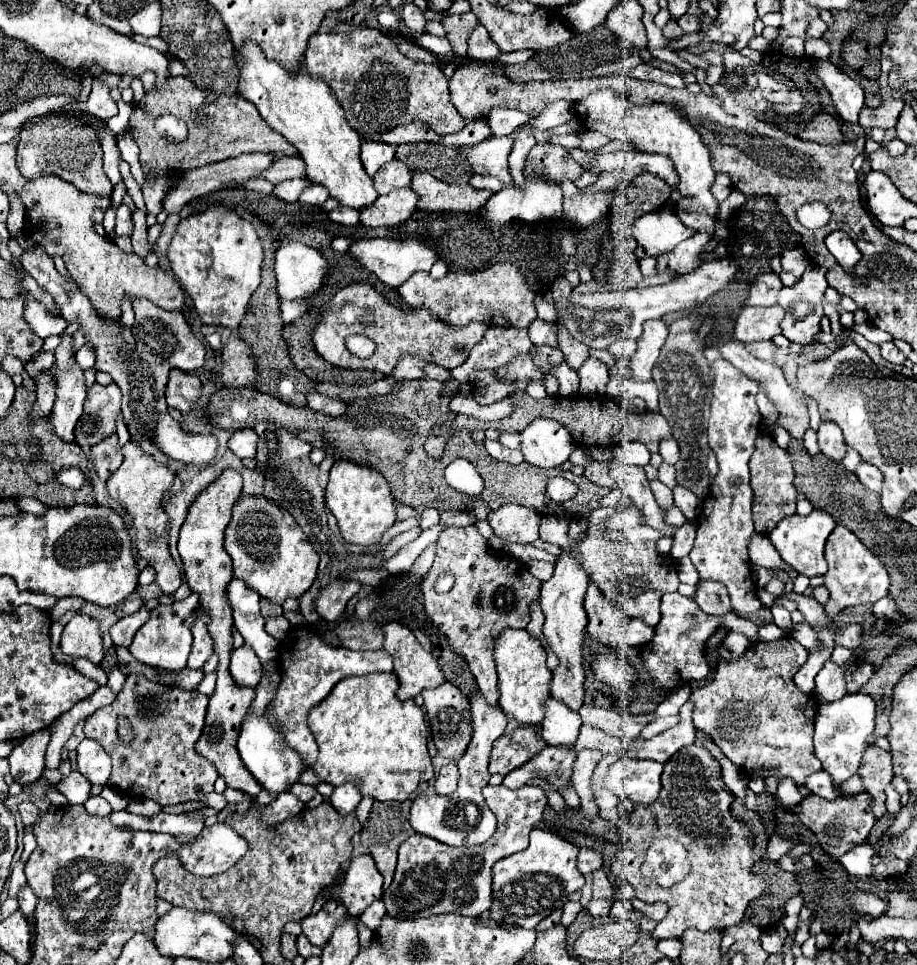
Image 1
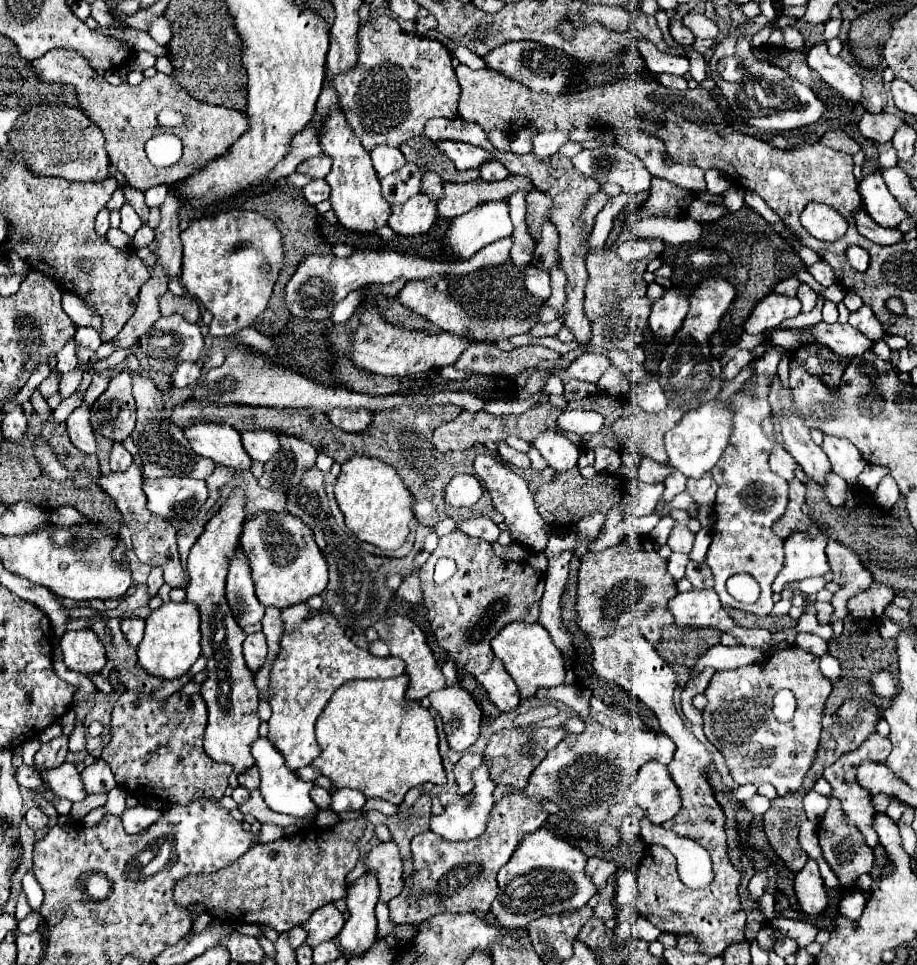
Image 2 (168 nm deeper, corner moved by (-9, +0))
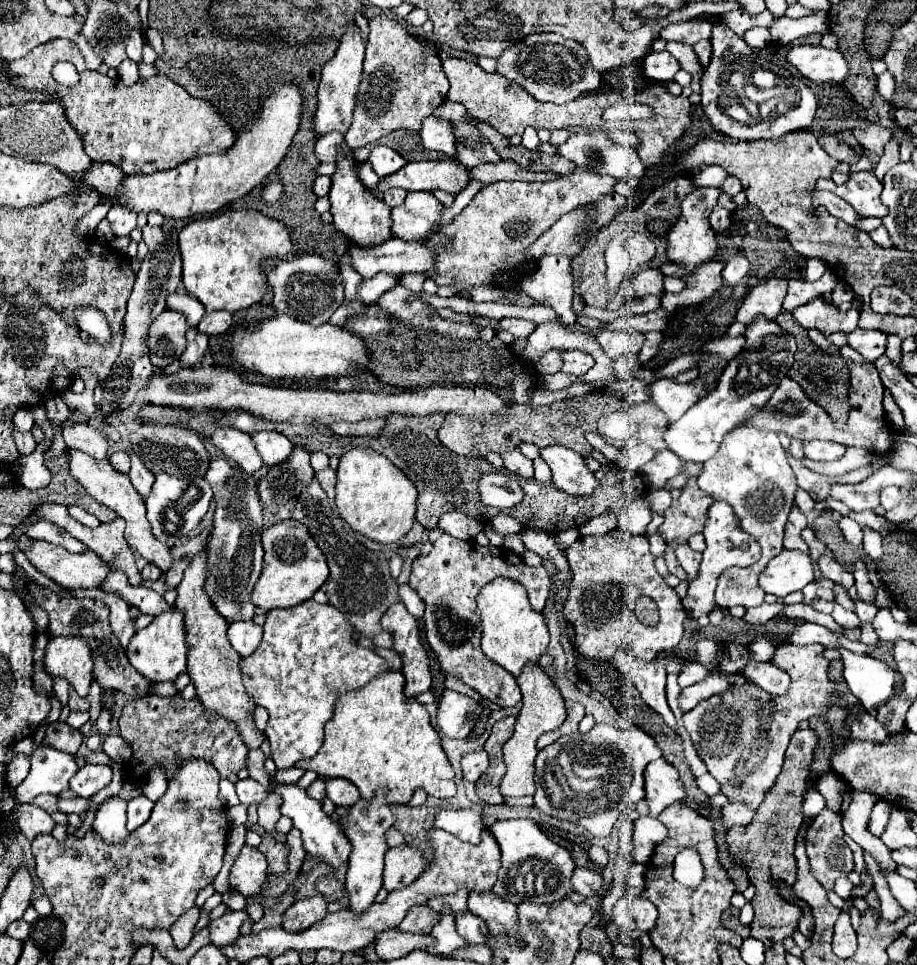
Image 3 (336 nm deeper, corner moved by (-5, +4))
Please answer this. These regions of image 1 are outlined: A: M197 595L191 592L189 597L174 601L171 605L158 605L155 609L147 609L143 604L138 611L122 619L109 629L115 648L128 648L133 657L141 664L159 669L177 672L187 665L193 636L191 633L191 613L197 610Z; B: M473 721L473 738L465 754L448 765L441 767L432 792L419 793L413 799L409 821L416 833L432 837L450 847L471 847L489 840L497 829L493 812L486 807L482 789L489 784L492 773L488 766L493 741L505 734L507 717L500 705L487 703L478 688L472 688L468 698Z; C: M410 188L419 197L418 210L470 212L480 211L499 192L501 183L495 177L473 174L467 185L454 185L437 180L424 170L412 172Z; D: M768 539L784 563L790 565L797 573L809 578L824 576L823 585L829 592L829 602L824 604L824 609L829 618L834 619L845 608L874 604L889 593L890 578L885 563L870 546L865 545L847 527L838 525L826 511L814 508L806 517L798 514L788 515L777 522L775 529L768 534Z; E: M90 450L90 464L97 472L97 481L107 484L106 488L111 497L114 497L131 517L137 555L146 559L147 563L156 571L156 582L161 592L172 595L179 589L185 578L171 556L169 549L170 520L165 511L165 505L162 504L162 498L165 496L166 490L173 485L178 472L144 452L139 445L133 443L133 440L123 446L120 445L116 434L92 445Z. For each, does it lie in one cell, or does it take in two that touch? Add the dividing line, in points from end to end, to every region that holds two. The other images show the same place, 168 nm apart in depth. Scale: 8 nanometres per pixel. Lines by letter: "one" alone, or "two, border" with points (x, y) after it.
A: two, border (150, 610), (148, 619), (134, 633), (128, 647)
B: two, border (456, 762), (459, 775), (455, 789), (450, 795), (432, 792)
C: two, border (468, 184), (481, 189), (494, 193)
D: two, border (837, 525), (826, 538), (823, 548), (823, 558), (827, 565), (824, 575)
E: two, border (122, 446), (122, 461), (106, 482)

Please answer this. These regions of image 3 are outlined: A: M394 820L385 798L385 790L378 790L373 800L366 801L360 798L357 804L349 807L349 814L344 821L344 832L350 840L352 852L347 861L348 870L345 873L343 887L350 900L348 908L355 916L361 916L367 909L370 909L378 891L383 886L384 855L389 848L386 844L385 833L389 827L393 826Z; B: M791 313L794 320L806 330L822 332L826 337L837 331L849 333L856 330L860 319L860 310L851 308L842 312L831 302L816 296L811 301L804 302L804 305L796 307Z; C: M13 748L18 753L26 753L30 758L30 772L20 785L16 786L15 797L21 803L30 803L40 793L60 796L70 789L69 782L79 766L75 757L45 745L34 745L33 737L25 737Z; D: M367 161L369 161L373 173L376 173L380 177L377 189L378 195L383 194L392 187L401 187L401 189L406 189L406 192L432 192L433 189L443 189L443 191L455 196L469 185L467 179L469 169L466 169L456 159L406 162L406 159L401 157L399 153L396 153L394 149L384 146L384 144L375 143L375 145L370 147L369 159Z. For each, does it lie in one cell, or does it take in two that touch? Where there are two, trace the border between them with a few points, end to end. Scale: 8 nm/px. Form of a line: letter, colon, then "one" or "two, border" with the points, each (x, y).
A: one
B: one
C: one
D: two, border (407, 162), (392, 174), (380, 179)

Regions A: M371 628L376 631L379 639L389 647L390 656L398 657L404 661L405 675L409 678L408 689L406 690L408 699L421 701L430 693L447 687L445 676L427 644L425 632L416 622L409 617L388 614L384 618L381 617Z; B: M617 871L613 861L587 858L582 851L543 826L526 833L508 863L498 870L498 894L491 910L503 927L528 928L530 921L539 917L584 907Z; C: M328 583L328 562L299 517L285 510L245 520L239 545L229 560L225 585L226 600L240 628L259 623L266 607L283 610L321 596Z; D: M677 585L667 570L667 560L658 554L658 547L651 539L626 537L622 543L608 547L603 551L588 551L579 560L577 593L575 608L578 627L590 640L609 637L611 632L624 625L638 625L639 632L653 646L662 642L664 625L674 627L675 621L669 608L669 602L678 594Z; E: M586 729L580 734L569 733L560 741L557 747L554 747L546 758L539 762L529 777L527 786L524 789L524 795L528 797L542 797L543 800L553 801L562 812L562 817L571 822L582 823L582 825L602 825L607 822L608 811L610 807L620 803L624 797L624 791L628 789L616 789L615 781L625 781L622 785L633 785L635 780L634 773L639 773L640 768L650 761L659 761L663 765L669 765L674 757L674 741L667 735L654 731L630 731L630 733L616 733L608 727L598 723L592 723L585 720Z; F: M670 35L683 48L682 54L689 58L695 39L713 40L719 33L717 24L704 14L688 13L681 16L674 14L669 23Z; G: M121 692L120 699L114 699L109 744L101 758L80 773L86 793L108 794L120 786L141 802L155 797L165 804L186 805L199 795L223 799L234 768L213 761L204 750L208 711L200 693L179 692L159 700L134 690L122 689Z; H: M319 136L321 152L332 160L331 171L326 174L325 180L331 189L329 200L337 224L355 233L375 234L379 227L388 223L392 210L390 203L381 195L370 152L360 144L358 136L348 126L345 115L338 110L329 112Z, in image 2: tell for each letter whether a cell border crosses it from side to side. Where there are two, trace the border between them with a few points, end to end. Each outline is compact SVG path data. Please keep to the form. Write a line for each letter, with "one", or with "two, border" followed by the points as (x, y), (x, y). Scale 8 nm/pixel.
A: one
B: two, border (587, 858), (584, 872), (597, 891)
C: two, border (239, 543), (240, 548), (246, 555), (250, 568), (255, 596), (265, 607)
D: one
E: one
F: two, border (682, 16), (681, 23), (695, 38)
G: two, border (101, 757), (109, 766), (118, 785)
H: one

